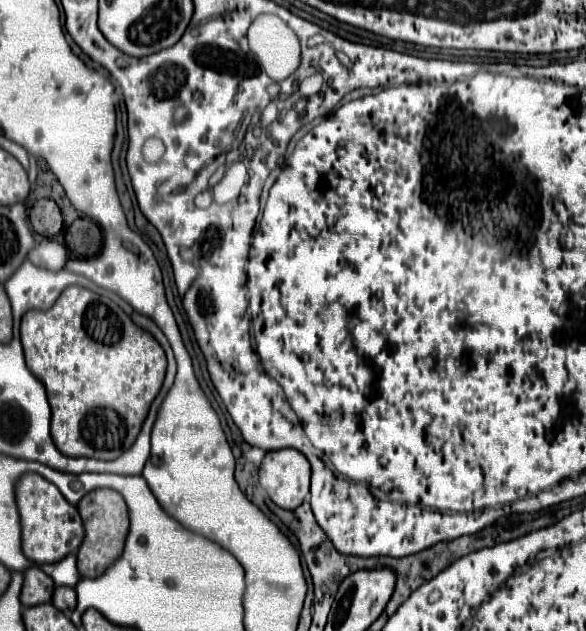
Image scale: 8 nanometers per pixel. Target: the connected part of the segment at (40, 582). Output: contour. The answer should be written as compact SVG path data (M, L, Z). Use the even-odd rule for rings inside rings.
M28 567L24 571L24 585L20 593L20 603L24 607L46 603L52 597L54 583L40 567Z

